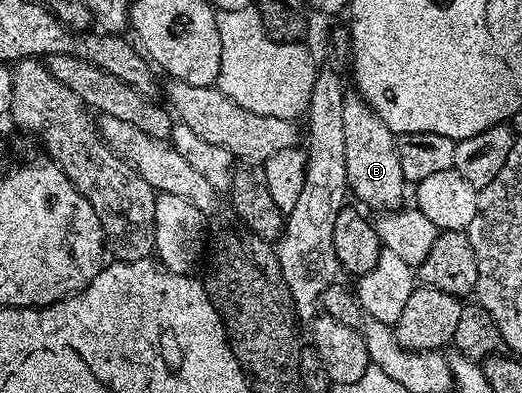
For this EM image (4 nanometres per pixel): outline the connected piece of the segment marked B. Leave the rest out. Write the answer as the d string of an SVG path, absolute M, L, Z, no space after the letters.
M356 92L346 93L343 100L343 140L347 143L347 180L352 197L354 194L376 212L398 209L407 189L403 168L399 168L398 139Z

